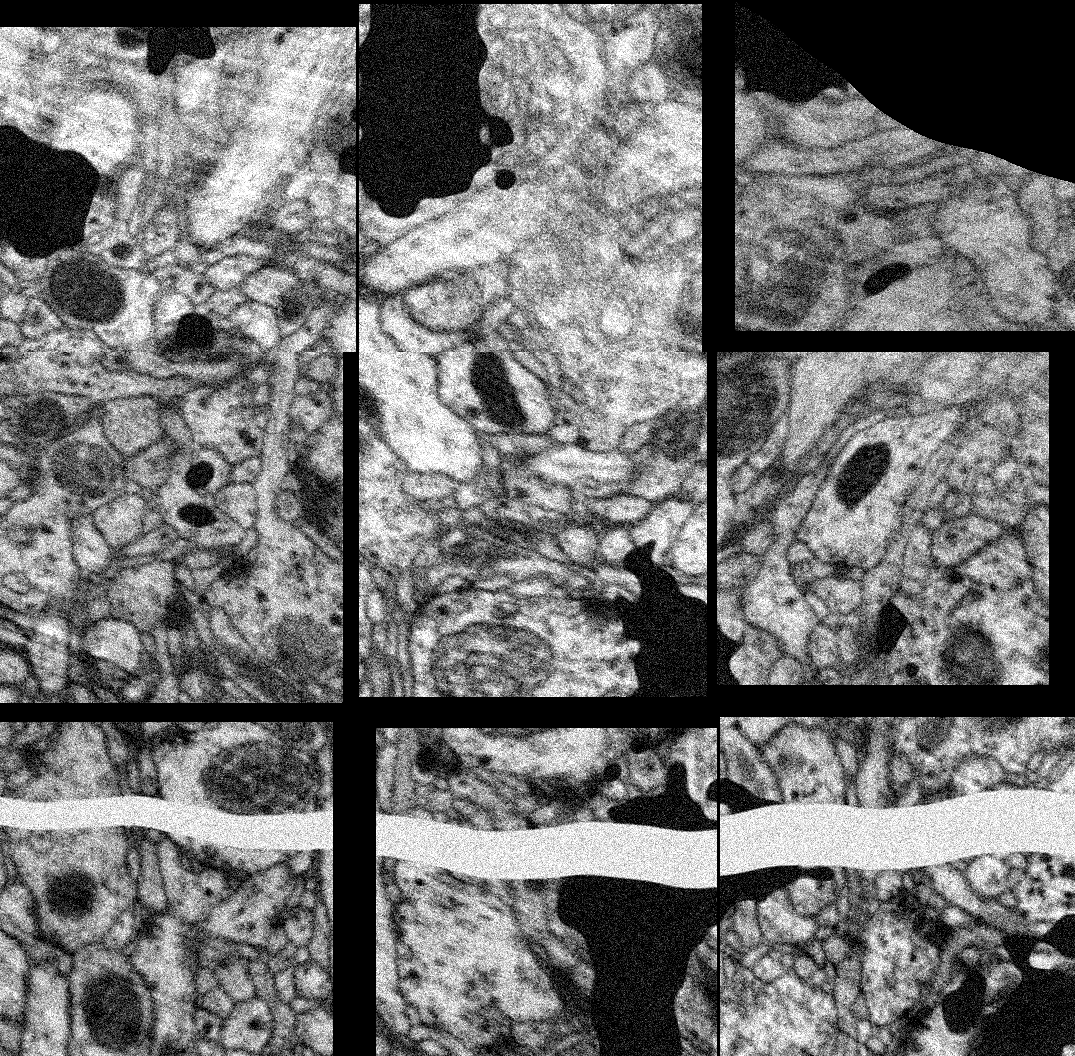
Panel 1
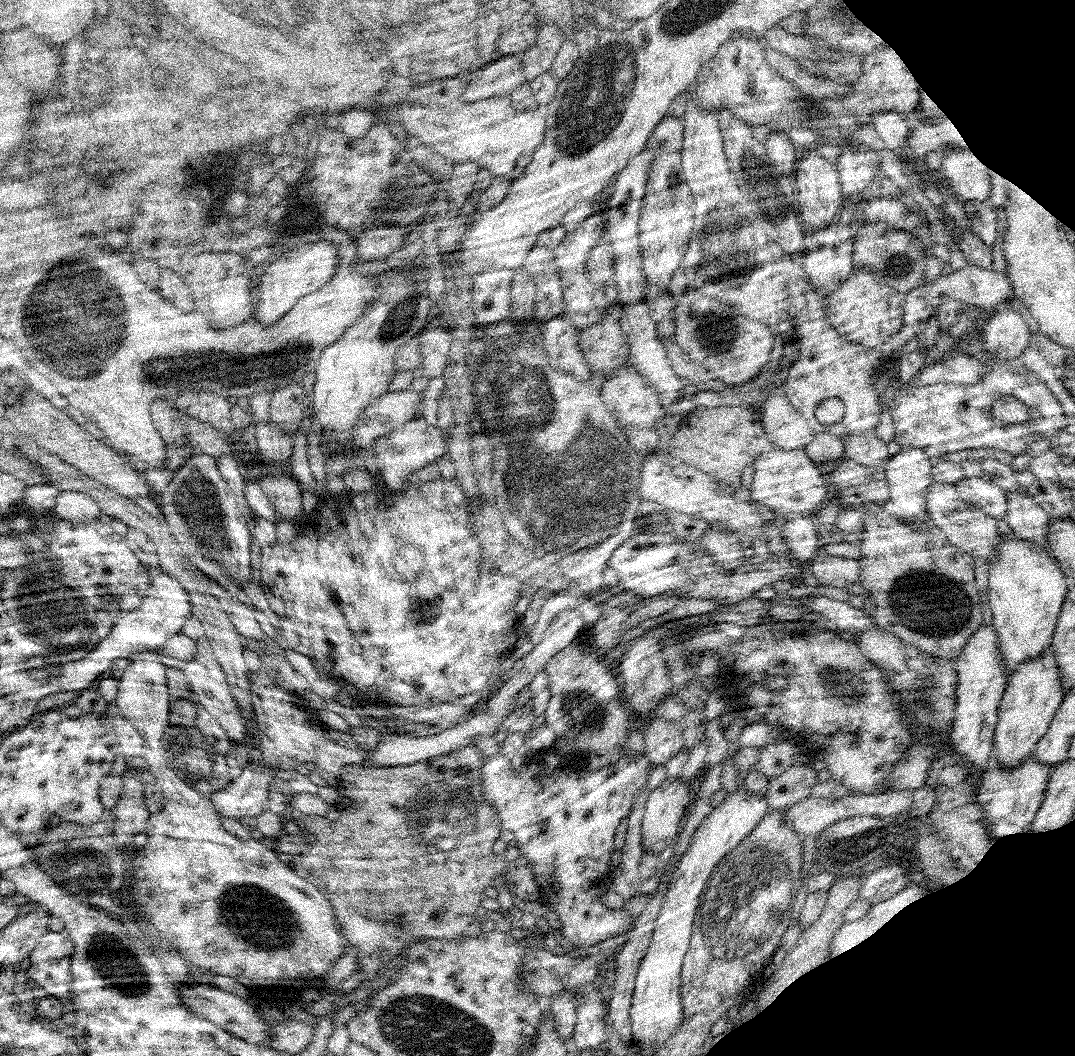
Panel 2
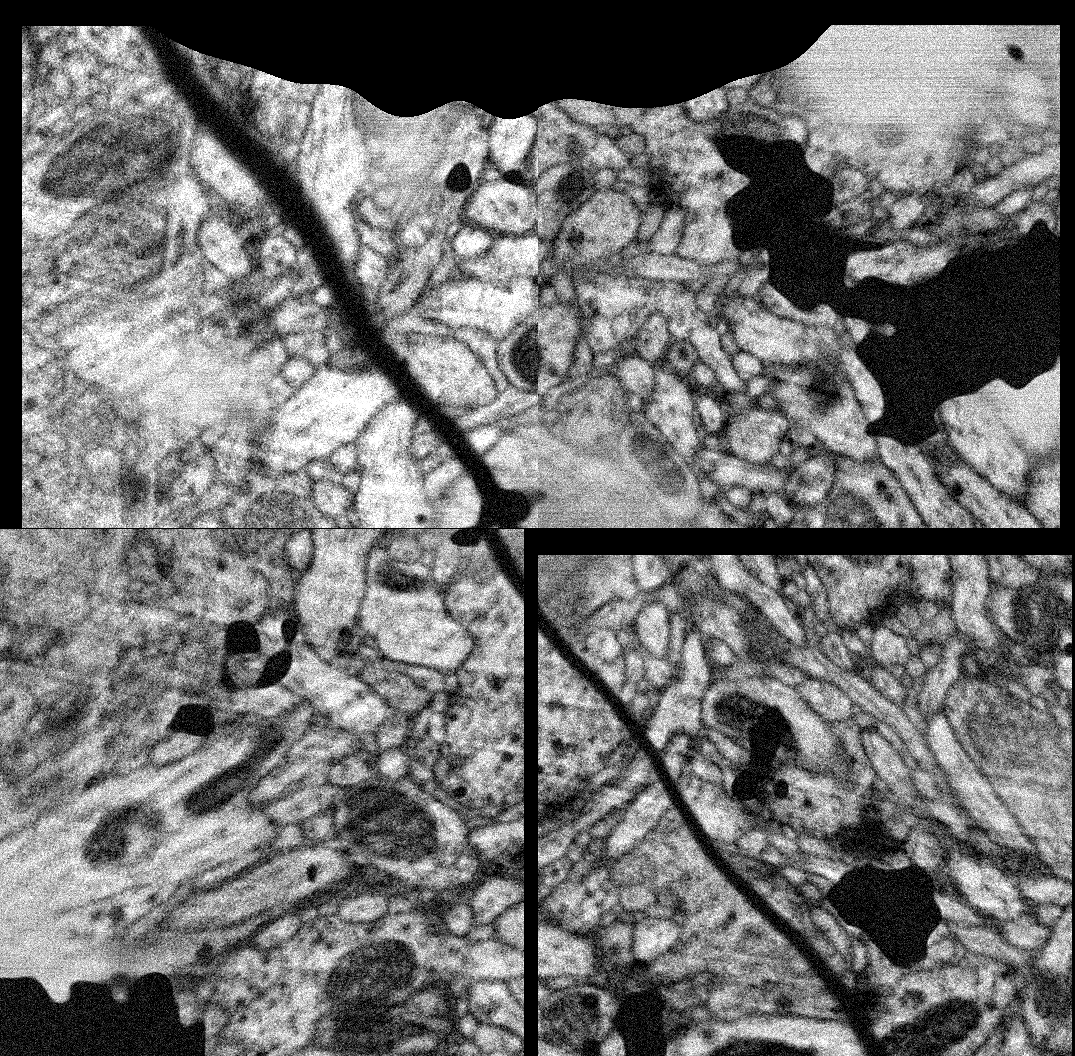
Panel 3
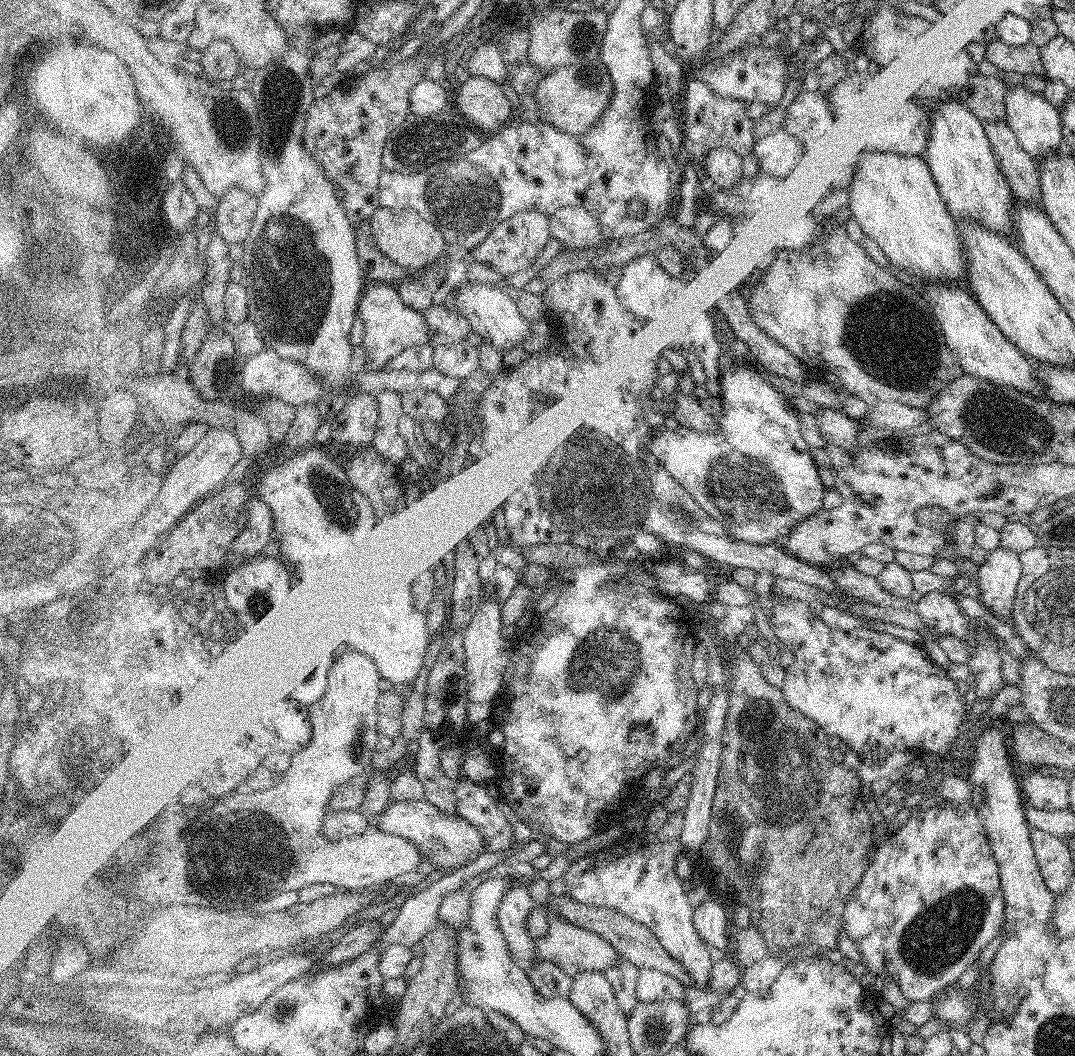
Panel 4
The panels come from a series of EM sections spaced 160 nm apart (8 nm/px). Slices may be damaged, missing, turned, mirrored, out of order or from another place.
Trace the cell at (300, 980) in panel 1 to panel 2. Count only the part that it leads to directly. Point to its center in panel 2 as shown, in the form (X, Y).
(667, 809)

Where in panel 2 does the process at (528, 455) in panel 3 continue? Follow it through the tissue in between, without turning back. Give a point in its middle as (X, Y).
(606, 350)

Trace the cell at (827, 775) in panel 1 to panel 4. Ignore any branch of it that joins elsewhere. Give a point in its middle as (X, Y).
(595, 996)

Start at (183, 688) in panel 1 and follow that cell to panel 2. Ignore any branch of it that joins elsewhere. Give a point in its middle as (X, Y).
(724, 546)

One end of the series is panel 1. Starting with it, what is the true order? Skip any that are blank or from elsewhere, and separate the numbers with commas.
1, 4, 2, 3

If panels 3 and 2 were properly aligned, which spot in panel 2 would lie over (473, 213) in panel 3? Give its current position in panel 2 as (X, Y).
(797, 147)

